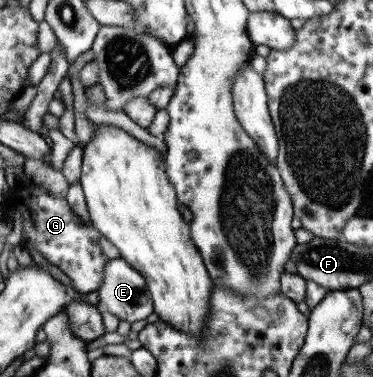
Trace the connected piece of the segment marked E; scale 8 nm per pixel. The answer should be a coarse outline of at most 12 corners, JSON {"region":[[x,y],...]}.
{"region":[[106,259],[97,303],[117,320],[145,320],[145,280],[123,259]]}

